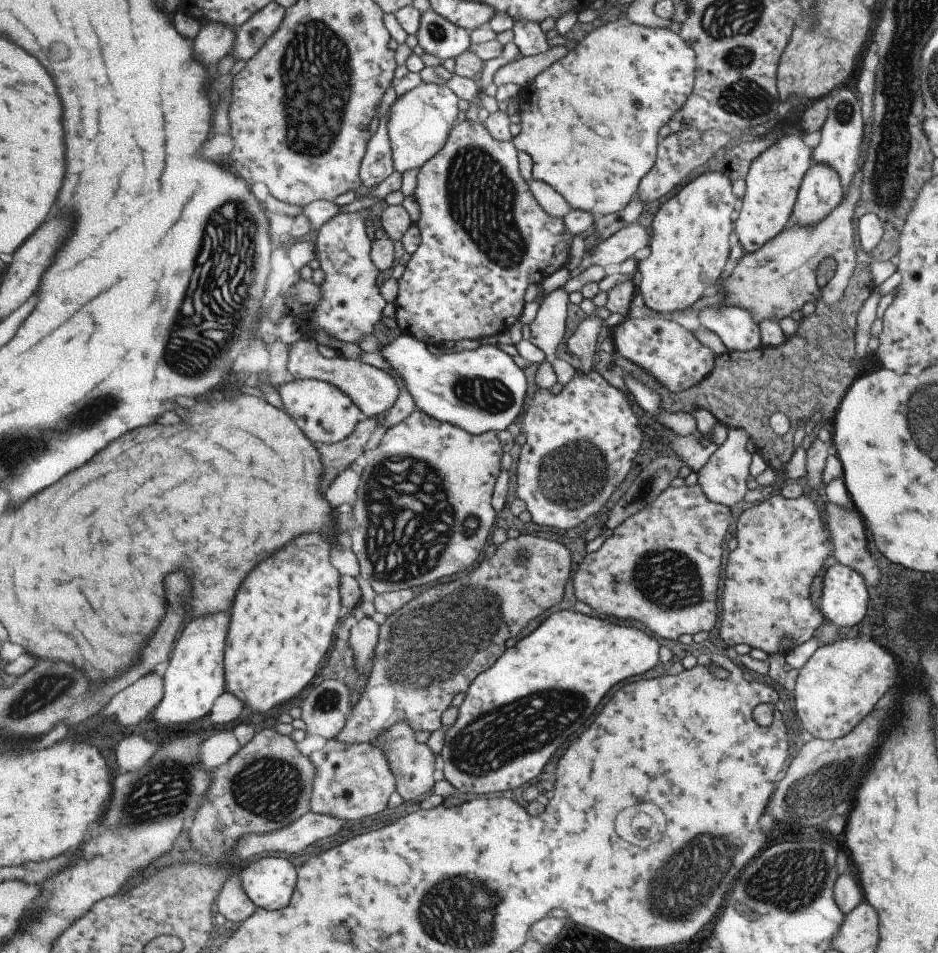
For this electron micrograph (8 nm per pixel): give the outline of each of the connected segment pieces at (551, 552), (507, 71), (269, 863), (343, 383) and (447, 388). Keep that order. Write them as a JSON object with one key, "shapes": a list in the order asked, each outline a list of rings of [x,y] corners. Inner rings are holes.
{"shapes":[[[[523,534],[501,544],[495,556],[485,558],[473,572],[449,584],[429,588],[425,594],[421,594],[395,614],[389,614],[379,626],[375,666],[371,668],[363,698],[351,710],[347,728],[335,740],[347,744],[375,744],[379,736],[383,736],[395,724],[403,724],[403,720],[411,722],[417,732],[439,732],[441,728],[445,728],[443,714],[453,704],[453,698],[459,692],[467,694],[475,680],[503,658],[503,654],[509,650],[505,644],[511,638],[517,638],[521,630],[525,630],[525,626],[529,626],[535,618],[545,614],[561,600],[569,572],[571,564],[565,546],[543,536],[539,538]],[[521,550],[529,550],[529,558],[523,564],[517,560],[517,554]]],[[[553,46],[547,52],[533,56],[533,58],[521,58],[517,62],[509,62],[505,66],[501,66],[495,74],[493,74],[493,84],[501,86],[501,84],[519,84],[521,88],[525,88],[529,82],[533,82],[541,72],[545,72],[547,68],[551,68],[557,60],[561,60],[567,54],[567,46]]],[[[279,856],[255,860],[239,872],[239,878],[243,880],[249,898],[269,912],[285,910],[293,902],[299,886],[299,872],[295,864]]],[[[307,334],[301,342],[297,342],[297,346],[289,348],[287,370],[291,372],[291,376],[295,380],[323,380],[323,382],[335,384],[337,388],[347,392],[347,396],[351,396],[351,400],[355,400],[355,404],[363,410],[363,414],[367,418],[377,418],[383,412],[389,412],[399,402],[401,386],[393,374],[389,374],[381,368],[373,368],[359,360],[345,360],[343,356],[335,356],[333,360],[329,360],[317,350],[317,346],[319,344],[315,342],[315,338]]],[[[403,334],[391,344],[379,346],[379,350],[403,378],[419,410],[435,420],[459,426],[473,436],[483,436],[509,428],[523,414],[529,380],[515,360],[497,344],[483,342],[477,350],[433,354],[419,338]]]]}

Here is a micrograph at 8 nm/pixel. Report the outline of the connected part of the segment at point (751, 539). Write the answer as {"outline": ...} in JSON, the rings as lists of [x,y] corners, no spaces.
{"outline":[[[763,496],[749,510],[741,512],[735,528],[737,546],[727,556],[725,582],[721,592],[721,646],[747,644],[751,648],[763,650],[769,656],[779,652],[781,638],[793,638],[795,644],[791,648],[803,644],[819,630],[825,620],[817,602],[811,602],[811,582],[815,580],[815,572],[819,572],[823,562],[831,556],[831,538],[827,526],[821,522],[821,514],[805,496],[795,500],[787,500],[783,496]]]}

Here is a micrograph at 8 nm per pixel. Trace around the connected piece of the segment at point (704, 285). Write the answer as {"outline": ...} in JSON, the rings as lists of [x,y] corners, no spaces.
{"outline":[[[705,172],[687,182],[677,194],[673,194],[669,200],[665,200],[659,210],[655,212],[651,220],[651,238],[649,238],[649,254],[645,260],[637,262],[639,272],[639,288],[645,306],[653,312],[679,312],[689,308],[693,302],[697,302],[701,296],[711,294],[715,290],[717,280],[723,274],[723,268],[729,258],[729,240],[733,232],[733,204],[737,200],[737,194],[733,192],[733,182],[723,172]]]}

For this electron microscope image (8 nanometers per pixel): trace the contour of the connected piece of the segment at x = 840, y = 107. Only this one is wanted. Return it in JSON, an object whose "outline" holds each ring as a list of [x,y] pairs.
{"outline":[[[839,88],[833,94],[829,94],[827,98],[827,108],[829,114],[821,126],[821,134],[819,134],[819,144],[815,148],[811,148],[811,154],[815,158],[817,164],[829,164],[841,178],[841,188],[843,188],[843,200],[855,180],[855,174],[863,168],[861,162],[861,140],[863,140],[863,122],[861,122],[861,106],[859,100],[855,98],[855,94],[847,88]]]}

